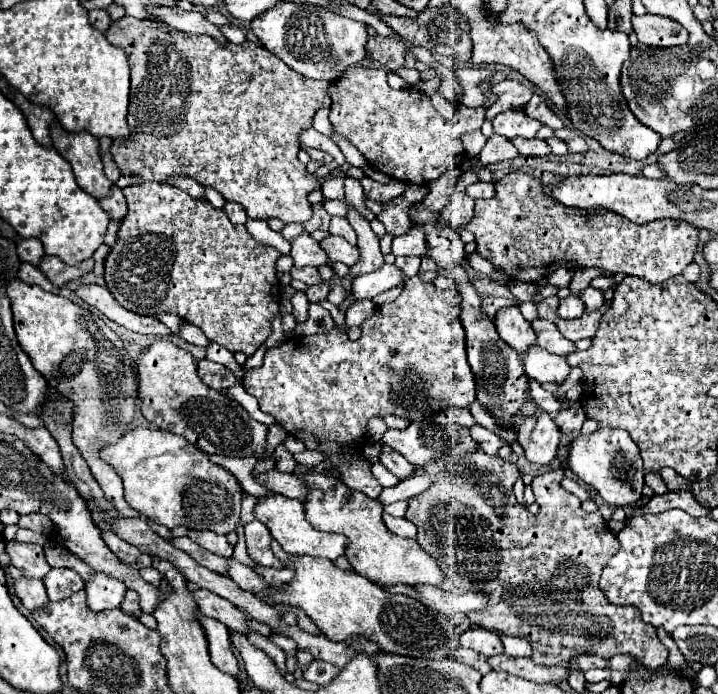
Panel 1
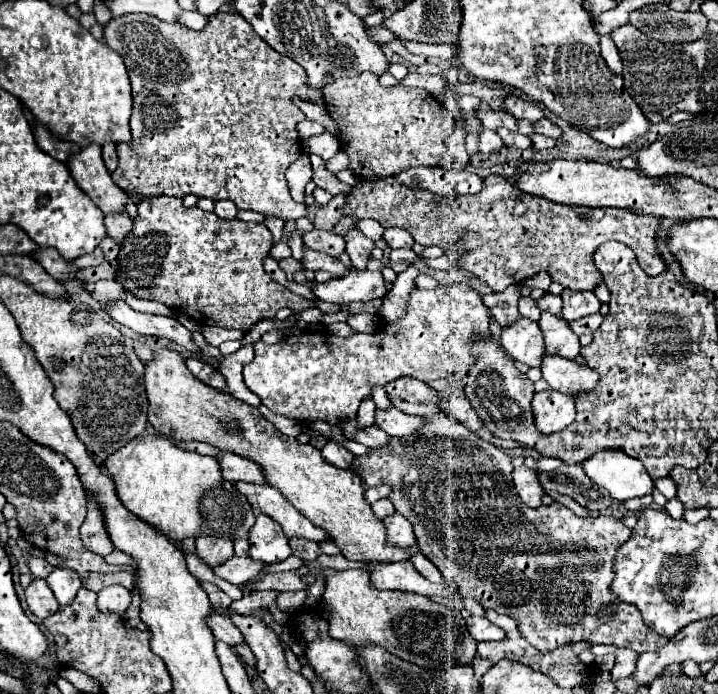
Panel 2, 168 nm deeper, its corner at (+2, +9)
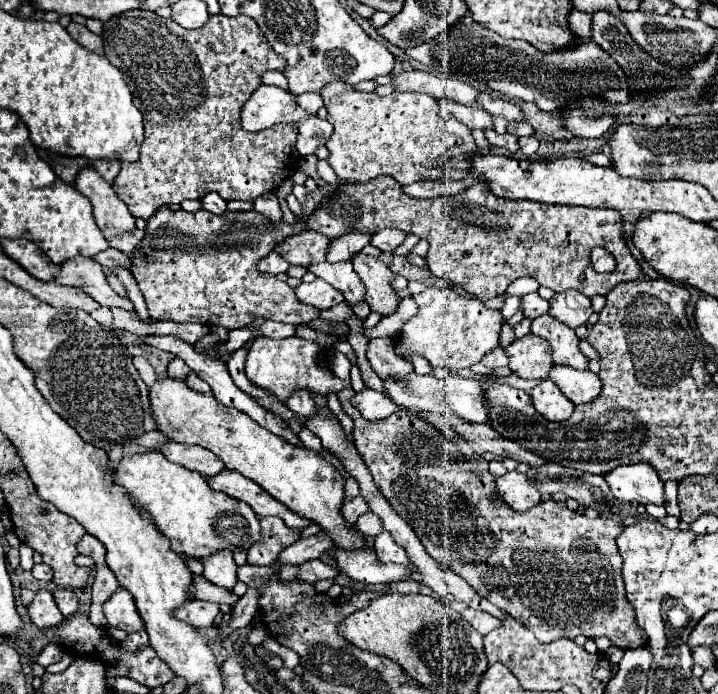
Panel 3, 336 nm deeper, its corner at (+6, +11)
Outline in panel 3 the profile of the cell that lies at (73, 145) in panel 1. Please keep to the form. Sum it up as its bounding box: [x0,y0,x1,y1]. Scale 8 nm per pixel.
[75,167,135,239]

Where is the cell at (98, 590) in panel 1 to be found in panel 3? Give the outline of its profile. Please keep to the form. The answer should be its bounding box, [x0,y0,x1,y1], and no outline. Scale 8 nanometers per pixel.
[103,587,145,633]

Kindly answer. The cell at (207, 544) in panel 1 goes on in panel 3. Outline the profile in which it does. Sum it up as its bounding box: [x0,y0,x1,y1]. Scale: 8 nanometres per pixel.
[203,549,237,589]

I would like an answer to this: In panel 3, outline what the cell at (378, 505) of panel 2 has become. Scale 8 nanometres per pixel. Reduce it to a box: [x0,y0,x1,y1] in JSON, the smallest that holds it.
[355,511,383,537]

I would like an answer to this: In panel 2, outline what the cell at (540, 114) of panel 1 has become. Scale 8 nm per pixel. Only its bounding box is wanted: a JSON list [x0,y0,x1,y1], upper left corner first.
[503,95,545,123]

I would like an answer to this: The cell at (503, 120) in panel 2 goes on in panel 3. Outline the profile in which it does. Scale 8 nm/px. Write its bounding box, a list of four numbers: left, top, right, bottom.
[438,99,493,129]

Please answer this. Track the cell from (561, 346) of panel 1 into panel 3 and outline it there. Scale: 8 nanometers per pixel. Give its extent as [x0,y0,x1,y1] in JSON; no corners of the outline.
[531,313,589,371]

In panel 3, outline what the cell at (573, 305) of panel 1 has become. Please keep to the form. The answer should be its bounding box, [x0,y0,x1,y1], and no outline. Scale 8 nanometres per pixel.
[521,293,549,319]

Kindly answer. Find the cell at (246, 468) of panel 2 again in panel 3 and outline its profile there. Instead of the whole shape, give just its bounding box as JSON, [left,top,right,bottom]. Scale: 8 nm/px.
[159,441,225,477]

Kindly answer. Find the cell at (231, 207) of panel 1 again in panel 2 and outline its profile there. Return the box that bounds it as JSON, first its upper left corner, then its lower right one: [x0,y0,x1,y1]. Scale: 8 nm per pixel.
[215,201,237,219]

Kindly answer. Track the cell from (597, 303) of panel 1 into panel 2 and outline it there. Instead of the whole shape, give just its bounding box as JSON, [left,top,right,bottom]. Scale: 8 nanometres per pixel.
[561,289,601,321]

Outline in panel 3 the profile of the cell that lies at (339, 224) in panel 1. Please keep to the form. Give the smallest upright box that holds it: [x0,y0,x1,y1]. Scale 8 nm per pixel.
[353,253,401,317]

